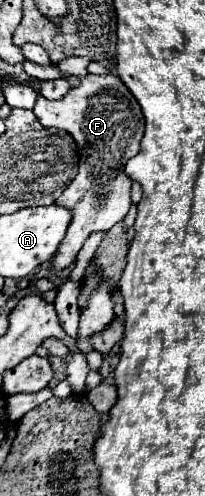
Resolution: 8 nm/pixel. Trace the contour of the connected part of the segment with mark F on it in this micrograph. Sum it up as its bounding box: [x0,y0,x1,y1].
[33,74,145,272]

